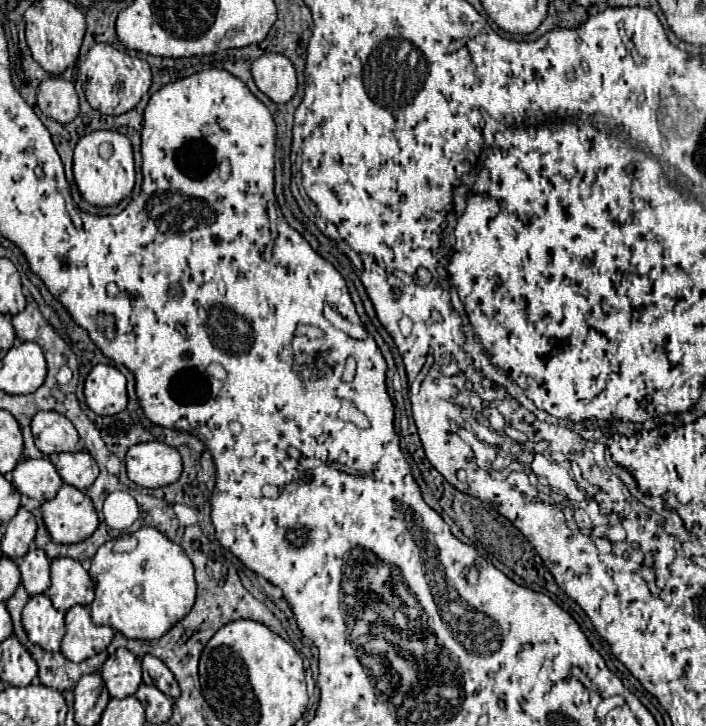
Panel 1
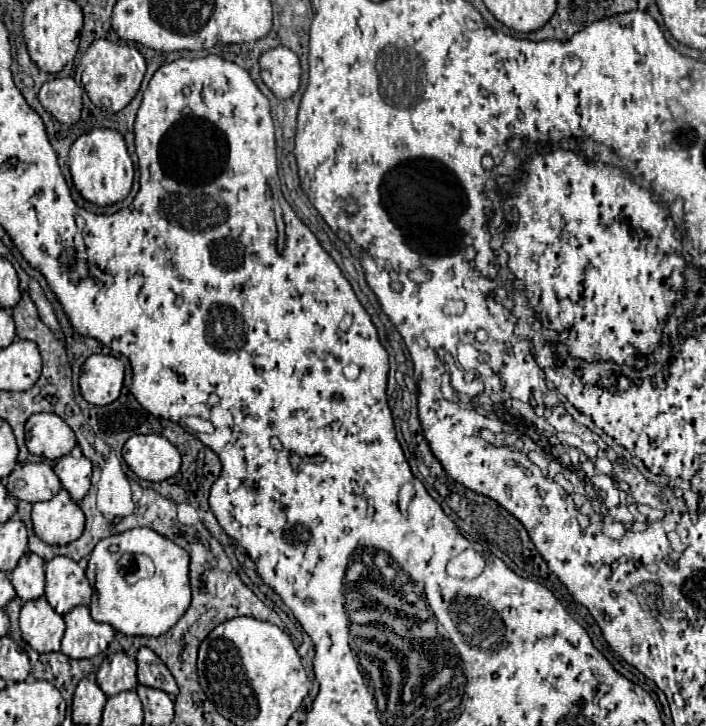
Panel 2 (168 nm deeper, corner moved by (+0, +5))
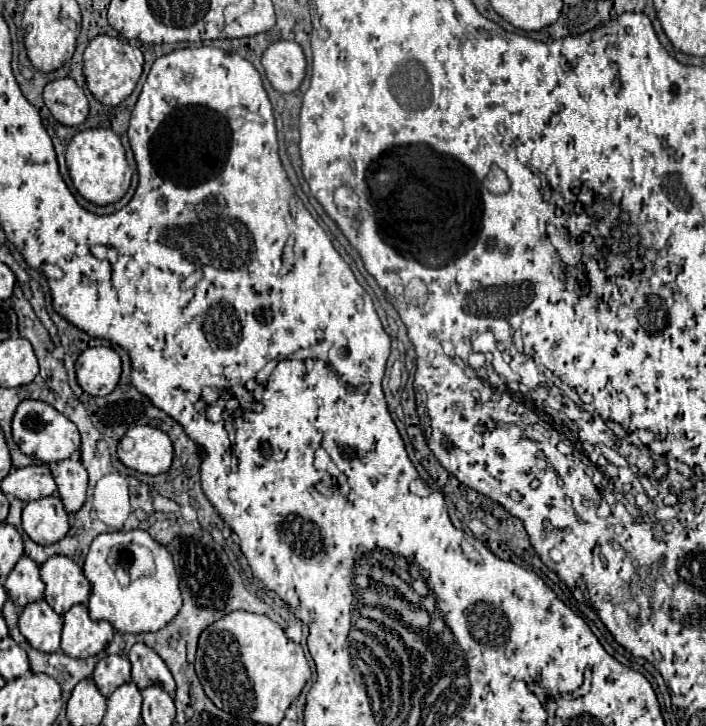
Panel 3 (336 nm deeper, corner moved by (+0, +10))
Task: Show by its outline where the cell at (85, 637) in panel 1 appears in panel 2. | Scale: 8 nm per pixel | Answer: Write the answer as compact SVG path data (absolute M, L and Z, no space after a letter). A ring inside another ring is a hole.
M76 606L66 616L62 652L70 658L92 658L108 648L116 630L110 624L94 622L86 606Z

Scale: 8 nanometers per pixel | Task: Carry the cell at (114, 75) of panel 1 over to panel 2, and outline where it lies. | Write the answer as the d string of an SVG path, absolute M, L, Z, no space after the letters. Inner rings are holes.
M94 40L90 48L82 54L82 86L90 100L100 106L102 98L110 98L112 106L110 112L120 112L124 106L130 104L130 100L140 90L140 84L146 74L146 60L144 56L128 44L116 44L110 40Z

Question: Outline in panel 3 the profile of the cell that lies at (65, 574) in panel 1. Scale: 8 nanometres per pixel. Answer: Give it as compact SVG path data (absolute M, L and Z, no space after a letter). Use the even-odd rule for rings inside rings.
M50 557L44 565L40 565L40 577L46 585L44 599L58 615L66 613L72 605L88 603L90 583L70 557Z

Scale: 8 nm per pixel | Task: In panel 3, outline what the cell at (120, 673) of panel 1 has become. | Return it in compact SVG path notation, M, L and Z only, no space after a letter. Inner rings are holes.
M108 655L98 661L92 681L104 697L110 697L120 685L130 681L130 661L124 655Z

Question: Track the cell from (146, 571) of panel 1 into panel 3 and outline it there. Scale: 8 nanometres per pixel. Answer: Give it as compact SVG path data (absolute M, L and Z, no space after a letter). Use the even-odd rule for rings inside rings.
M142 529L100 533L92 541L90 551L88 551L86 559L84 559L84 567L82 569L84 569L86 579L92 585L90 603L88 603L90 619L92 621L108 621L120 633L158 631L168 621L172 621L172 617L178 613L178 609L182 605L182 597L180 597L180 589L178 589L178 577L176 577L176 569L172 565L172 557L170 557L168 549L164 549L160 543L152 541L152 537L146 531L142 531ZM126 541L138 543L138 545L146 545L152 551L156 573L150 575L150 577L140 577L134 583L130 583L128 587L122 587L118 583L118 579L114 577L112 567L108 565L108 551L116 543L126 543Z

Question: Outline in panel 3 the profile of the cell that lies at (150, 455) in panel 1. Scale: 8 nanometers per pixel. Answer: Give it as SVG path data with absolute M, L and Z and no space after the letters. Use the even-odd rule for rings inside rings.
M132 427L118 443L118 459L126 467L148 475L168 471L172 453L170 437L154 427Z

